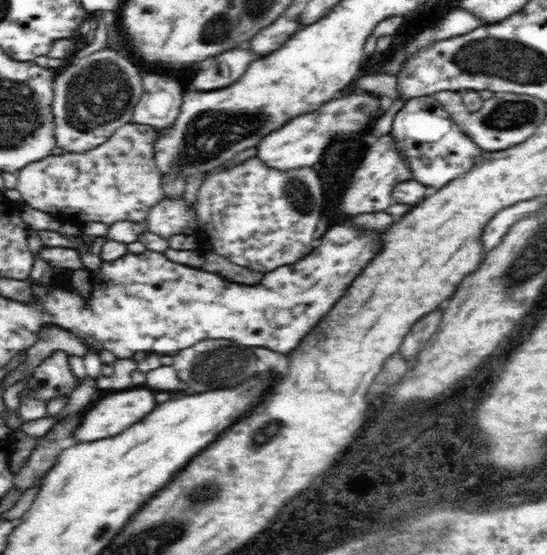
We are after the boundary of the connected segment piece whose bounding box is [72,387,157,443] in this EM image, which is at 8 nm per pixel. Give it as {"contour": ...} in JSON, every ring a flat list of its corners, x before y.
{"contour":[[132,387,130,389,112,392,110,396,106,396,98,401,87,413,82,414,82,420,79,426,72,432,74,441,76,443,94,442,124,432,129,426,140,422,156,406,154,393,147,387,144,390,141,387]]}

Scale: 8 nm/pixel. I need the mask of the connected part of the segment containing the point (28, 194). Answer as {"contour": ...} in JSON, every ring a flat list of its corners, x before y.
{"contour":[[122,125,108,141,88,152,50,155,24,166,17,172,15,188,32,208,63,222,143,222,149,210,164,198,162,175,154,160,156,130,150,125]]}

